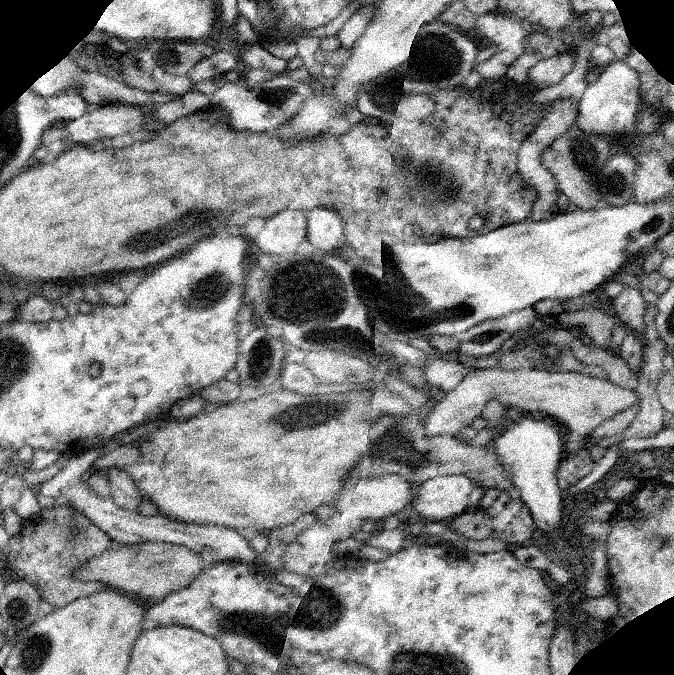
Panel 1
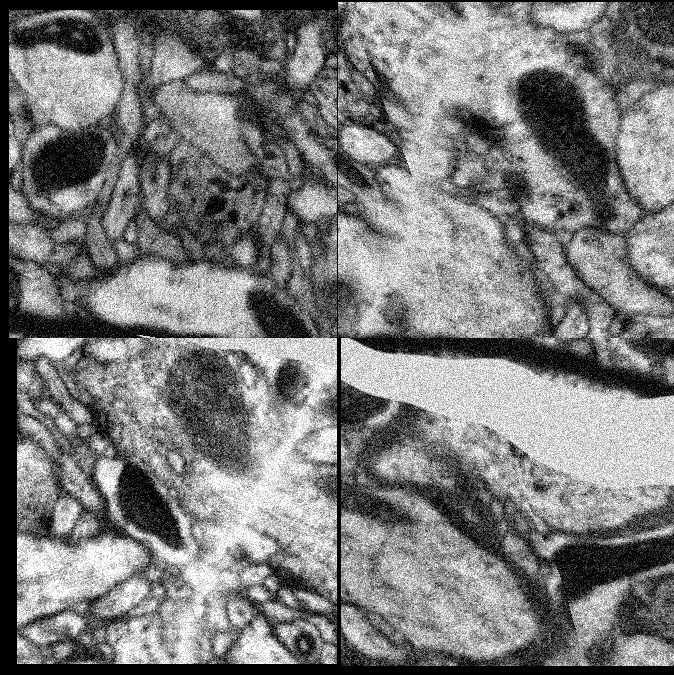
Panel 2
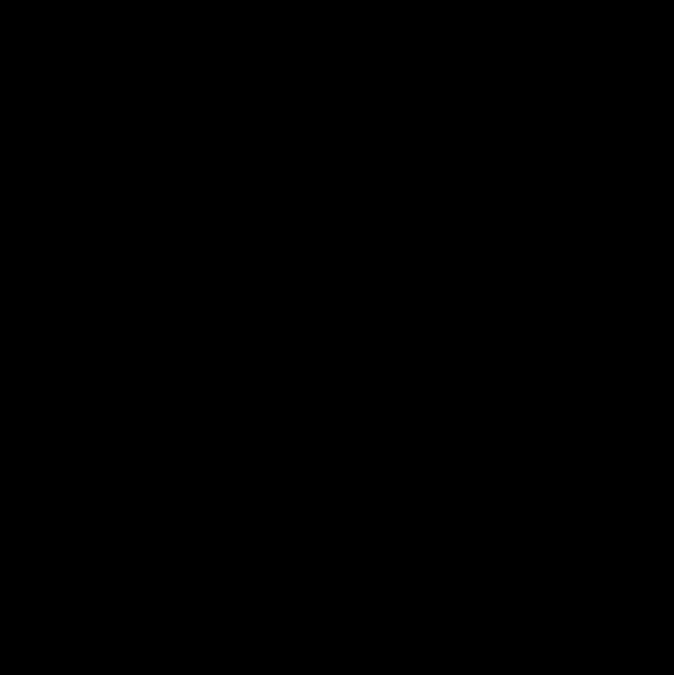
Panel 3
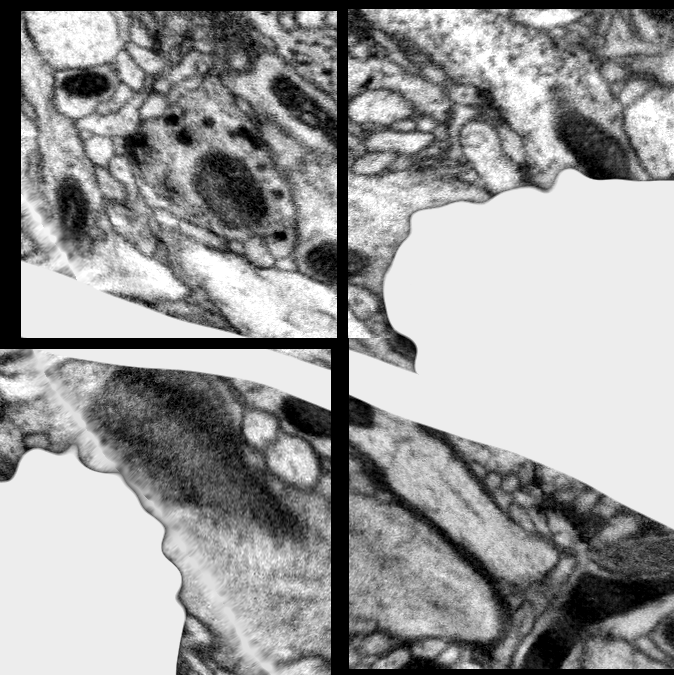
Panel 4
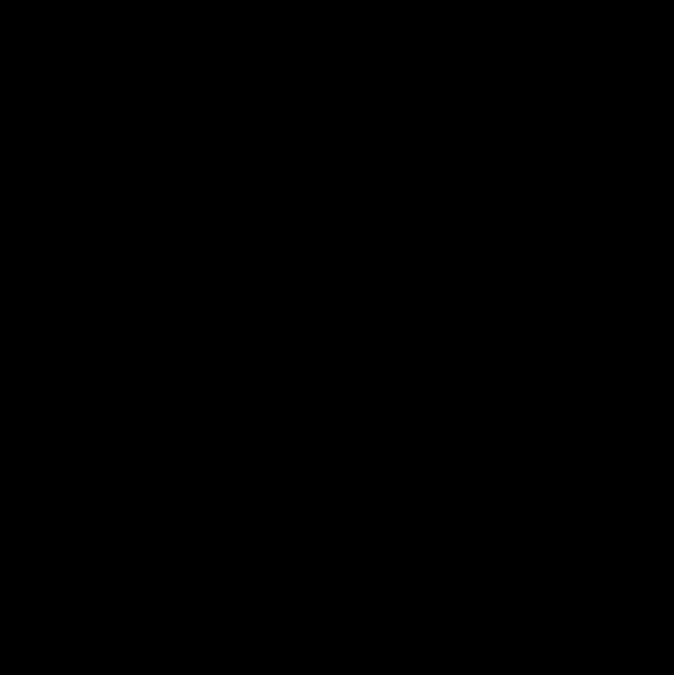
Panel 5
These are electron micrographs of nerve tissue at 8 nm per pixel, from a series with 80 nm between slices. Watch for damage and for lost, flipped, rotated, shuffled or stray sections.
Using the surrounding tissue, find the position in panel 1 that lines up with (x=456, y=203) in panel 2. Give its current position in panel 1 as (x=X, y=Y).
(x=302, y=516)

